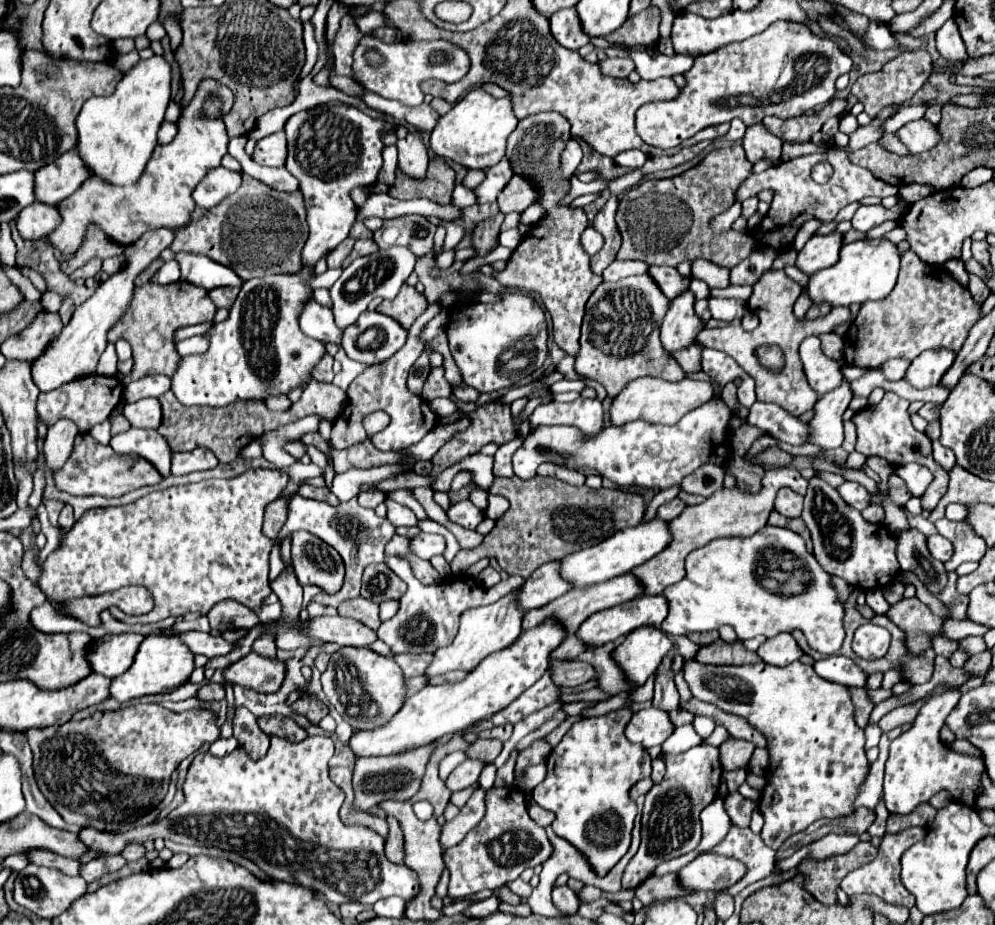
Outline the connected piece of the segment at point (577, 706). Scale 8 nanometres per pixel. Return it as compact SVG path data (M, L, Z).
M569 702L569 704L563 706L563 710L565 710L569 716L579 716L583 710L587 710L587 708L595 706L595 704L597 704L597 702Z

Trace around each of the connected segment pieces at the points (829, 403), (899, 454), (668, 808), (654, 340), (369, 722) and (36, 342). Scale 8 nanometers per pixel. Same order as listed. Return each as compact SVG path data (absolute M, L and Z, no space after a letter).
M843 380L841 388L835 388L835 392L827 392L827 396L821 396L815 404L815 416L809 422L809 436L807 436L807 444L815 444L821 450L835 450L841 446L843 442L843 414L849 408L853 394L849 390L849 384Z
M885 392L883 400L877 406L867 406L865 410L857 412L853 416L853 422L857 426L855 450L865 454L865 456L885 458L891 466L903 466L903 464L909 464L909 462L917 462L917 464L927 466L933 474L933 482L929 484L929 490L925 490L925 494L921 496L921 504L923 504L923 510L933 510L947 492L949 472L941 464L935 462L933 450L931 450L931 440L927 438L927 434L915 430L915 426L911 424L907 408L909 408L907 400L899 398L893 392Z
M699 744L683 754L665 756L663 760L667 764L667 774L661 784L647 792L643 806L641 846L625 868L623 888L637 888L657 864L695 850L701 842L699 814L717 796L719 778L723 772L719 762L719 748Z
M647 274L623 278L619 282L601 282L585 306L579 340L581 350L575 360L575 370L603 384L611 398L615 398L629 380L641 376L655 376L671 382L683 380L687 374L659 344L659 324L669 304L671 300Z
M343 646L331 654L327 670L321 674L323 692L331 706L355 730L377 728L385 724L403 704L403 674L391 656L381 656L369 648Z
M43 310L33 324L29 324L21 334L7 338L1 344L1 354L7 360L19 360L19 362L29 362L39 358L41 352L45 352L51 344L51 340L57 338L61 332L63 324L59 314L49 314Z

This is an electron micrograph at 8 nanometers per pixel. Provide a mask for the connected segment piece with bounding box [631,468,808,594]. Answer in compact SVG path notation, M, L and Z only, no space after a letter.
M775 468L775 470L767 470L767 474L763 478L763 488L759 494L745 494L739 488L731 488L731 490L723 488L723 490L715 492L711 498L707 498L703 504L687 506L675 520L669 522L671 542L667 544L667 548L663 548L663 552L659 552L659 556L653 556L653 560L647 560L647 564L641 564L639 568L635 568L635 572L631 572L631 574L645 588L645 594L661 594L667 586L679 582L685 576L685 558L691 550L705 546L715 538L755 534L767 522L767 516L773 508L775 494L783 486L789 486L791 490L795 490L799 494L806 494L808 482L803 480L799 470Z

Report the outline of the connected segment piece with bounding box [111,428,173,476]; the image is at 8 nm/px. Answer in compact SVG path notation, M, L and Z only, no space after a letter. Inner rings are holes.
M129 428L127 432L121 432L111 438L111 448L115 448L117 454L137 454L145 460L149 460L161 476L171 474L171 454L167 440L159 436L157 430L139 430Z

